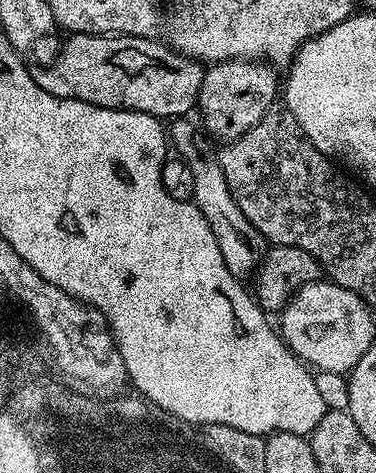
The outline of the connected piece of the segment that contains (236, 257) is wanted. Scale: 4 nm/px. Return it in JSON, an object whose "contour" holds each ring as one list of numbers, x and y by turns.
{"contour":[[185,116,172,119,167,138,172,149,173,146,177,149,174,150,176,157,181,158,183,164,187,164,187,168,191,168,191,176,195,183,191,201,199,208,199,212,203,212,207,224,211,224,211,232,215,232,215,240,219,240,219,252,223,252,223,260,229,271,238,276,252,275,265,257,265,237,249,223,243,212,239,212,239,206,231,196,231,188,227,188,227,180,223,176,220,164,217,163,212,146,214,143,202,133,196,121,193,123,188,122,189,120]]}

